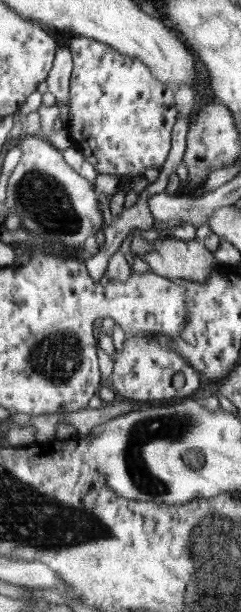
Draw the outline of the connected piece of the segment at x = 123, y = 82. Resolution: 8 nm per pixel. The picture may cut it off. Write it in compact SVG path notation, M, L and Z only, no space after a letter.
M74 36L71 39L70 49L73 54L73 73L69 83L70 103L68 103L68 115L70 117L66 129L72 142L71 147L79 151L84 156L84 160L94 166L96 174L119 175L123 178L124 183L128 183L129 177L133 175L144 175L147 169L162 170L162 166L165 165L165 162L169 158L172 129L181 110L175 103L175 91L168 89L168 86L165 86L158 78L155 78L152 70L145 62L140 61L138 58L121 54L118 50L106 45L105 42L96 41L94 38Z

